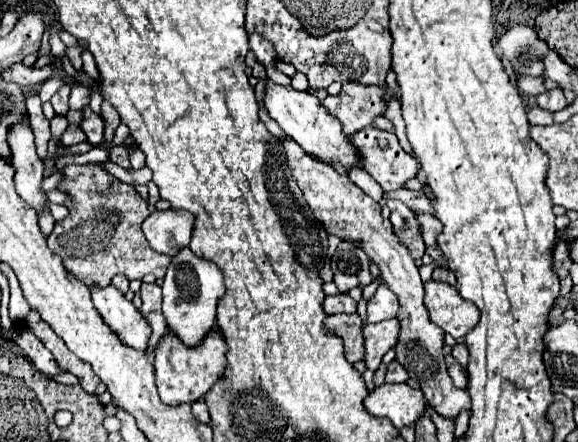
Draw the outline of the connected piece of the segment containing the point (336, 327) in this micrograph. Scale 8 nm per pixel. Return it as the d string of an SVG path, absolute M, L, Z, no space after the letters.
M333 314L323 322L325 330L341 336L345 344L345 358L353 364L363 358L363 324L357 314Z

